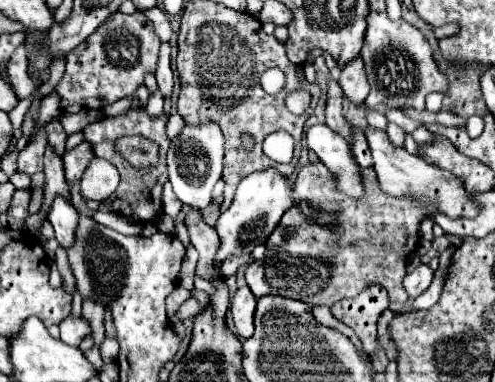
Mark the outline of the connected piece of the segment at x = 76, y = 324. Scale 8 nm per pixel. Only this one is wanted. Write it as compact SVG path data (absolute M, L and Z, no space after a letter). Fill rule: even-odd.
M68 316L66 320L60 322L60 340L66 342L68 346L80 346L82 338L90 334L90 326L84 318L72 318Z

